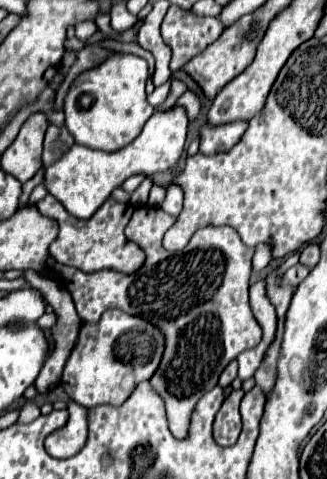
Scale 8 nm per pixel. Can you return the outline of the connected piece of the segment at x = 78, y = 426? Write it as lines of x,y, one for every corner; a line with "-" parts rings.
69,401
67,403
69,421
61,431
53,431
45,439
45,449
55,459
73,457
83,445
87,437
87,409

